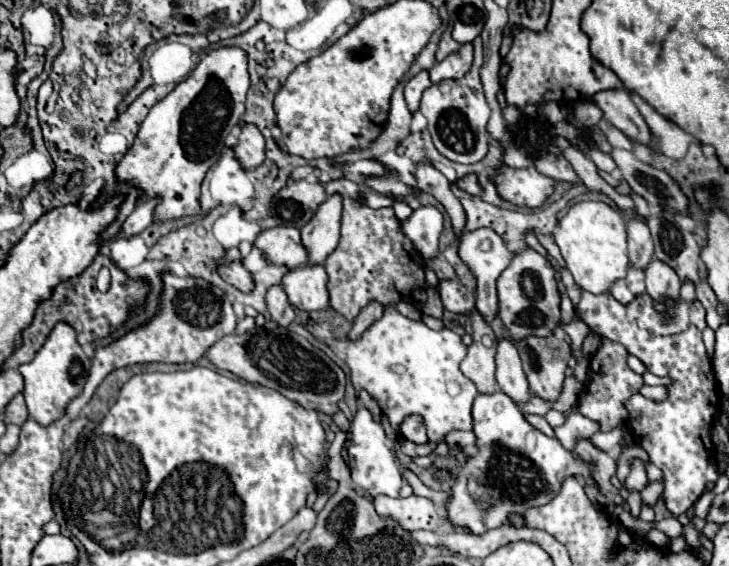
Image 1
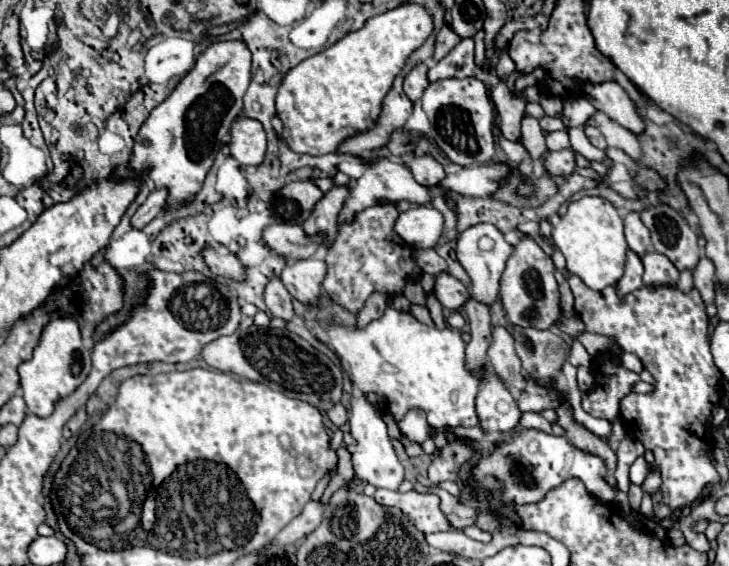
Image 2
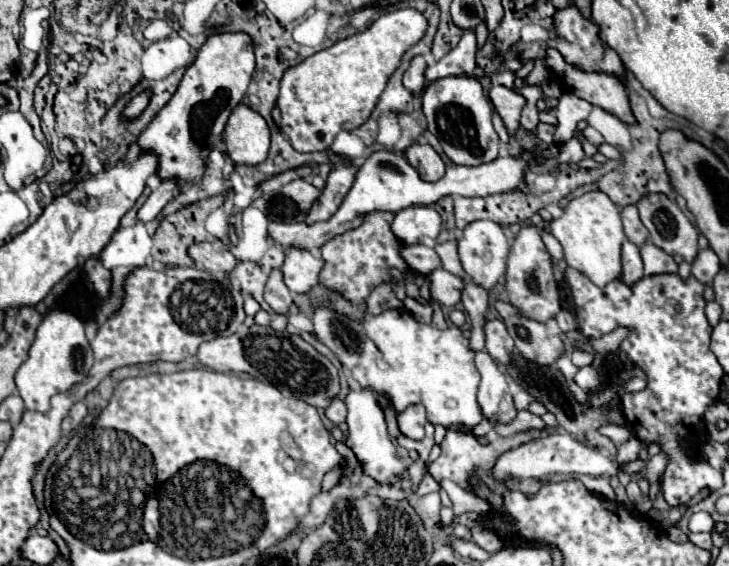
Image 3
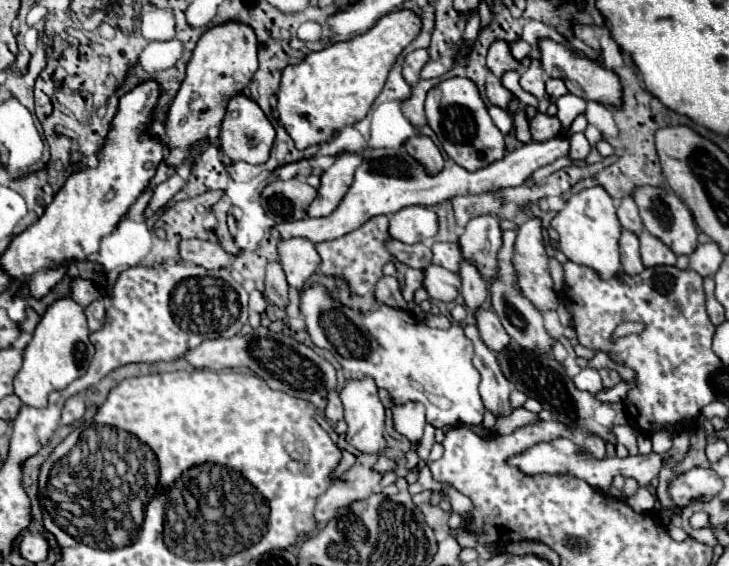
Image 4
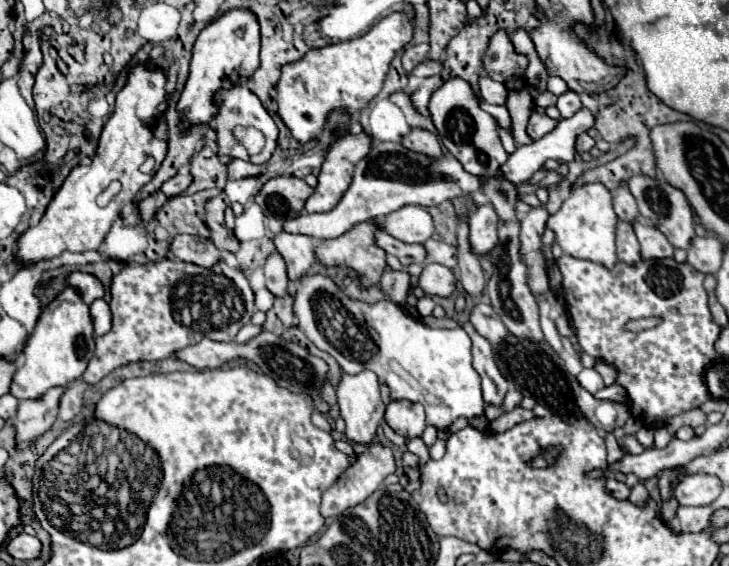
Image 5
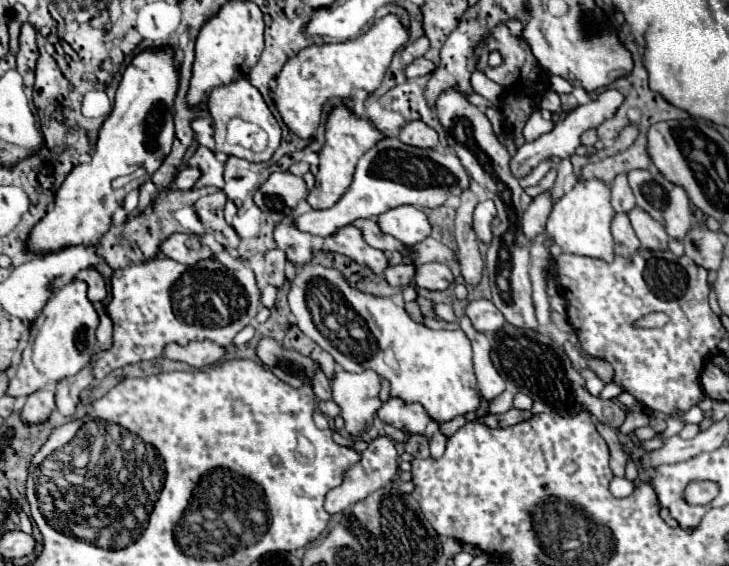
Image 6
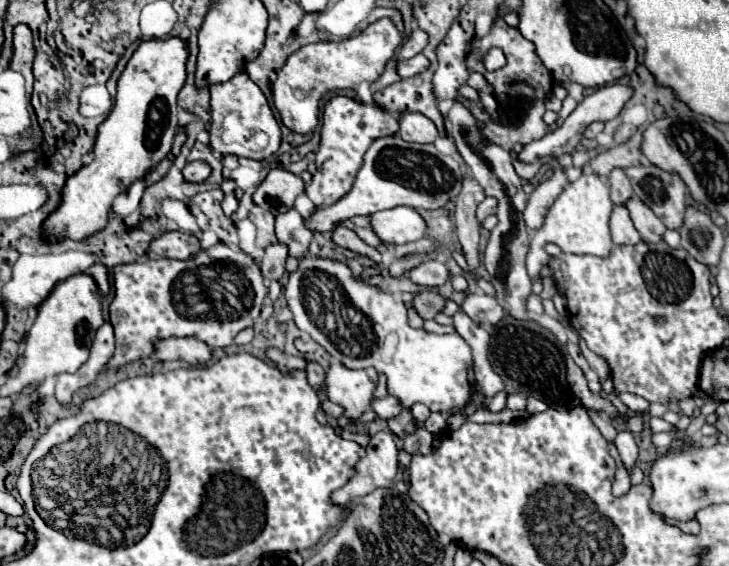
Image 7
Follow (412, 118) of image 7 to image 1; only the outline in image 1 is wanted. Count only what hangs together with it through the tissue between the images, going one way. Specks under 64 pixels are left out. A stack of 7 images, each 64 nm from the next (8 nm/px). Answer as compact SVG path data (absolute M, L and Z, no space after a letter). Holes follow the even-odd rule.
M418 164L416 180L418 180L418 188L422 192L432 194L446 208L446 214L452 220L452 230L460 238L464 232L464 226L466 226L466 212L464 212L460 200L450 190L450 182L446 180L446 176L430 164Z

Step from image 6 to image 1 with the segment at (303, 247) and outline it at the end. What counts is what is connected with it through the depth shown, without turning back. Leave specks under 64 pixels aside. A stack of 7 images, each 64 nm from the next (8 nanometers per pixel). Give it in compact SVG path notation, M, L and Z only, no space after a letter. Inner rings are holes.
M310 266L290 270L284 280L282 288L288 296L288 302L300 310L328 310L330 296L328 296L328 274L324 266Z

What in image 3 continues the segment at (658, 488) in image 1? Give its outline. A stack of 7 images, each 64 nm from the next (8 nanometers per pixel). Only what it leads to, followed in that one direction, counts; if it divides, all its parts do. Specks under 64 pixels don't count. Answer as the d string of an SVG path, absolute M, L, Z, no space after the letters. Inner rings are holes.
M656 454L648 460L648 466L646 466L646 476L648 476L648 484L654 484L654 482L660 482L660 476L664 472L664 464L668 464L668 460L664 460L664 456Z

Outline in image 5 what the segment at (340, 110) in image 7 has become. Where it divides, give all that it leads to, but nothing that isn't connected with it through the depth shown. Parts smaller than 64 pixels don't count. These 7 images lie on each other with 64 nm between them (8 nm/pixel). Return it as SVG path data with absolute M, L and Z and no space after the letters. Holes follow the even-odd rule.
M360 132L360 134L336 134L334 142L330 144L330 150L326 154L326 162L322 164L322 170L320 170L320 176L318 176L318 186L314 190L314 194L308 198L306 202L306 212L314 214L314 212L328 212L332 210L342 194L348 190L350 182L352 182L352 174L354 174L354 166L368 154L370 150L370 136Z

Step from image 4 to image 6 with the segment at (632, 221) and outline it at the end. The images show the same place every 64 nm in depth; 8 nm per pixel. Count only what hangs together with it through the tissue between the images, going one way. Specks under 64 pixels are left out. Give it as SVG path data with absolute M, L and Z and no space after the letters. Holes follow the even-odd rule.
M616 176L616 180L612 182L612 208L616 212L628 214L634 206L636 206L636 202L634 202L626 176Z

